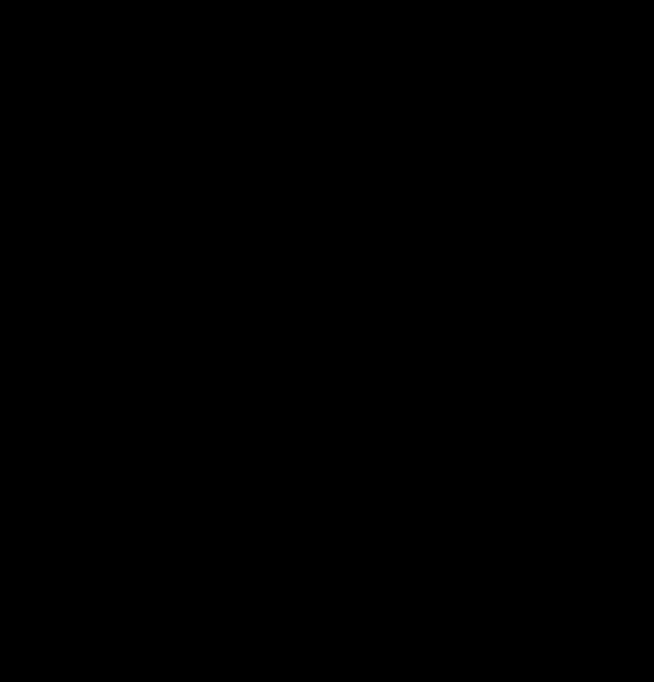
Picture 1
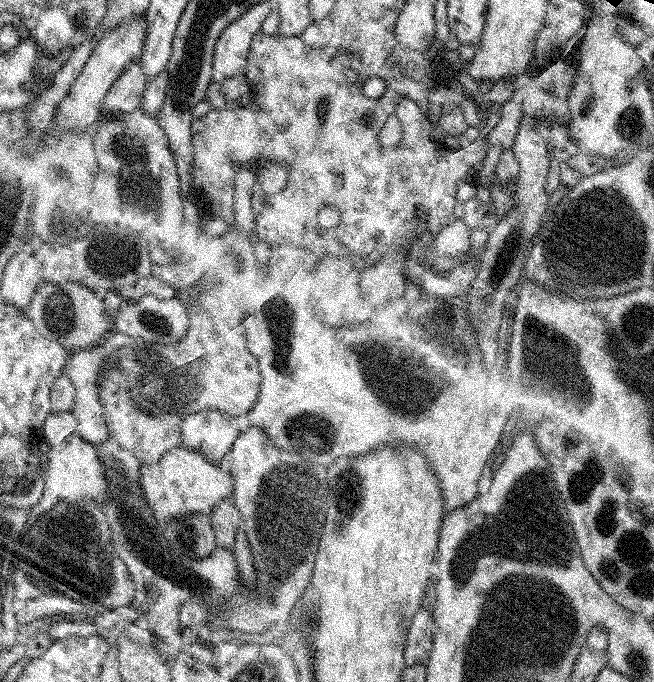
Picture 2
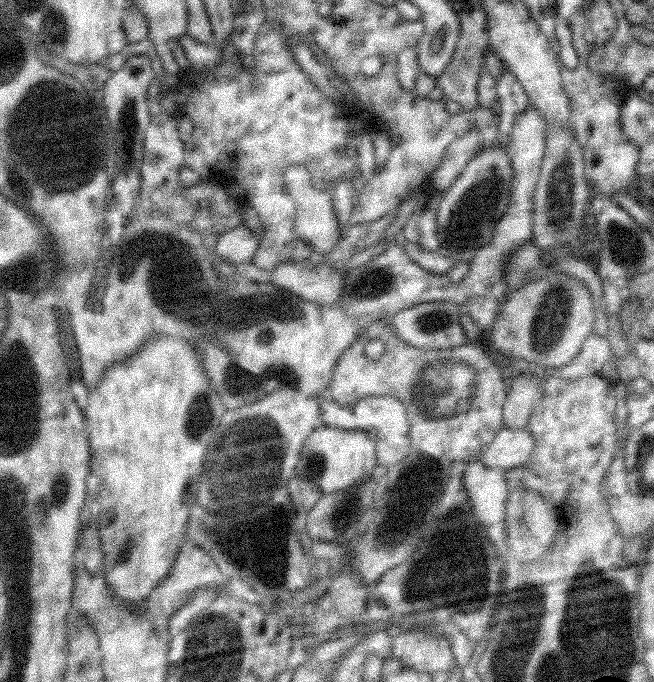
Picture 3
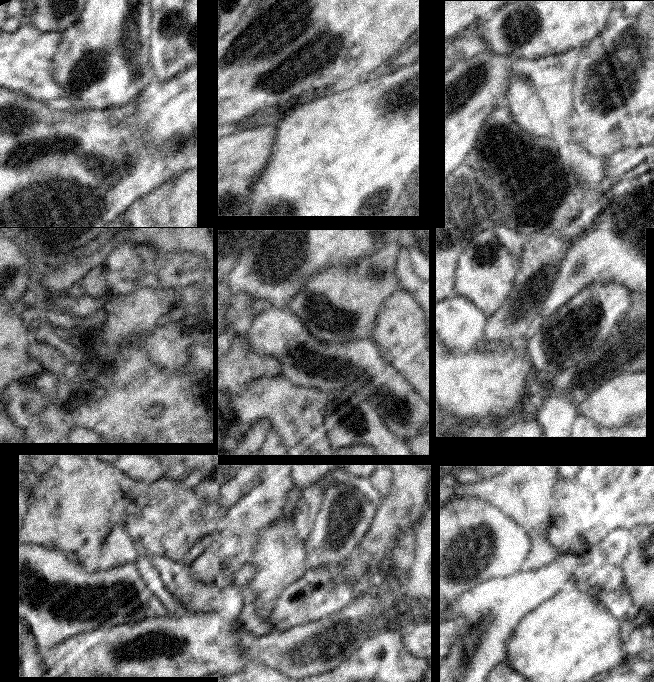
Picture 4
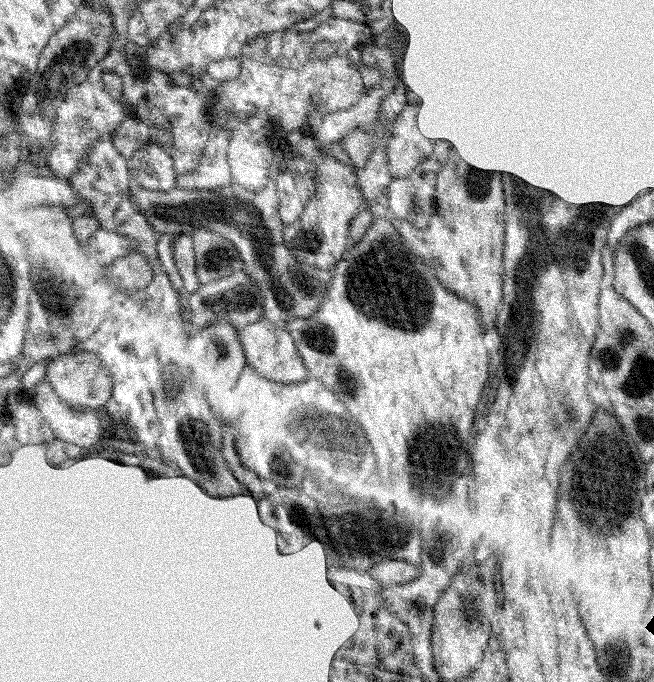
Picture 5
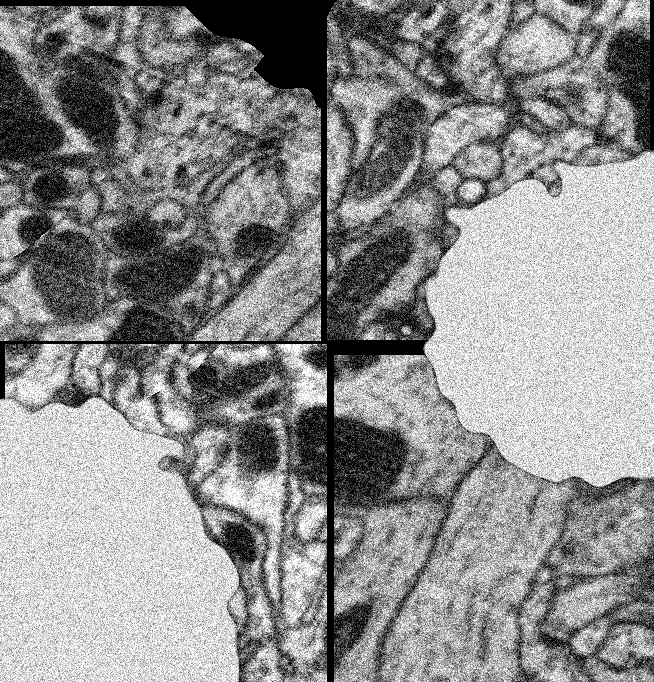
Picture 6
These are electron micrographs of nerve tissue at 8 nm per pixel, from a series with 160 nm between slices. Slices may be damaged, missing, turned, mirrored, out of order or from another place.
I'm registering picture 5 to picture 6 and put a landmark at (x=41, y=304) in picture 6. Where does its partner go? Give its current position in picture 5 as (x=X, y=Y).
(x=328, y=410)

